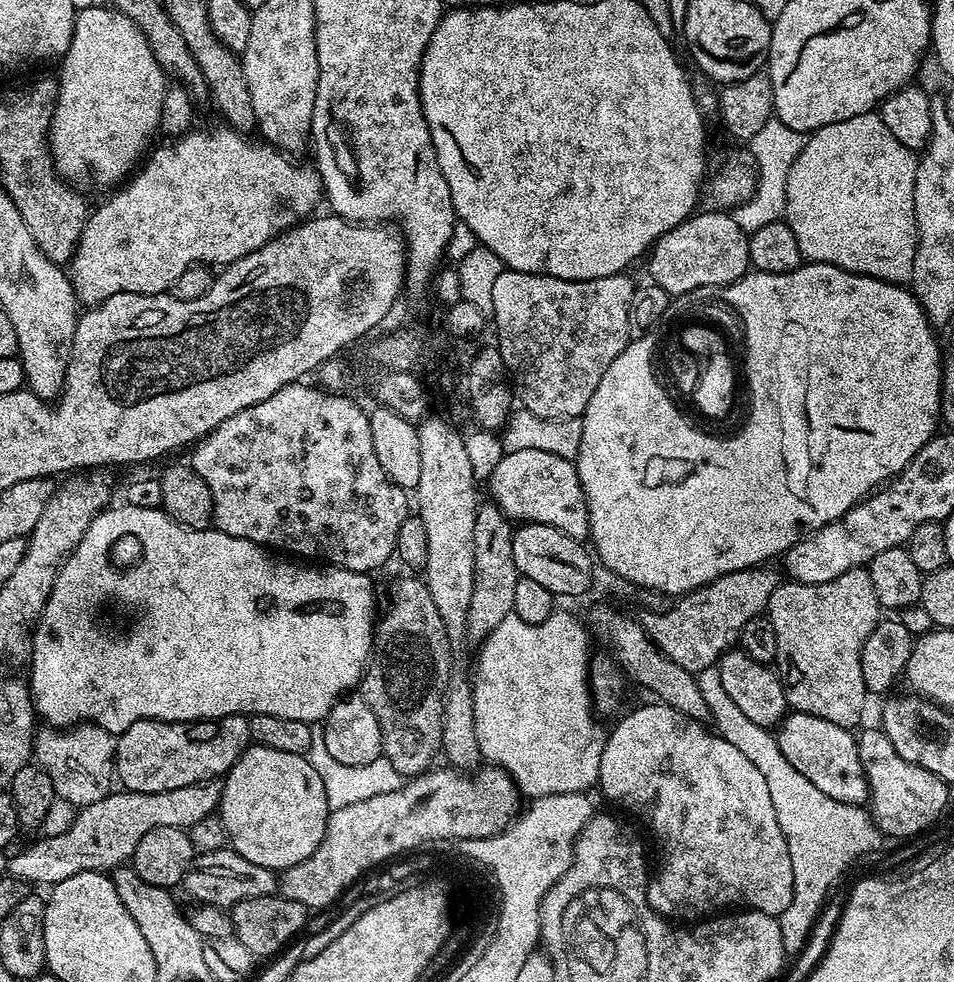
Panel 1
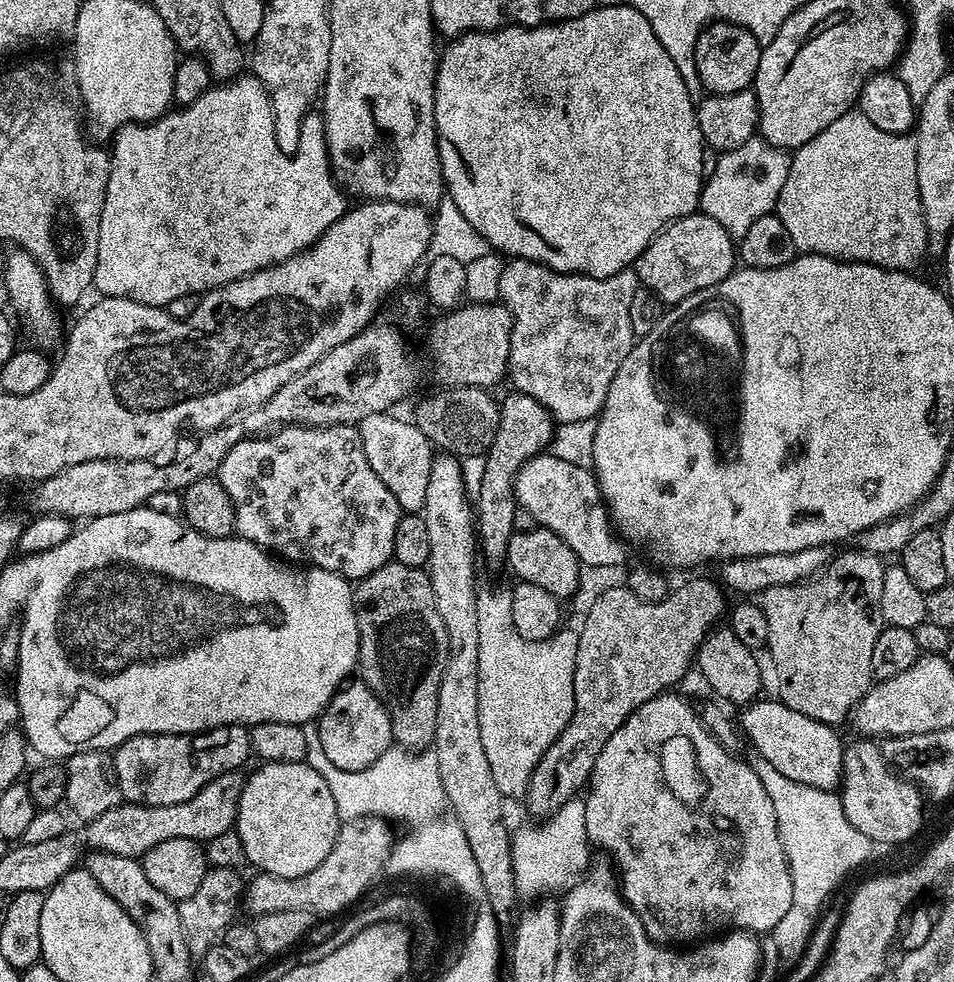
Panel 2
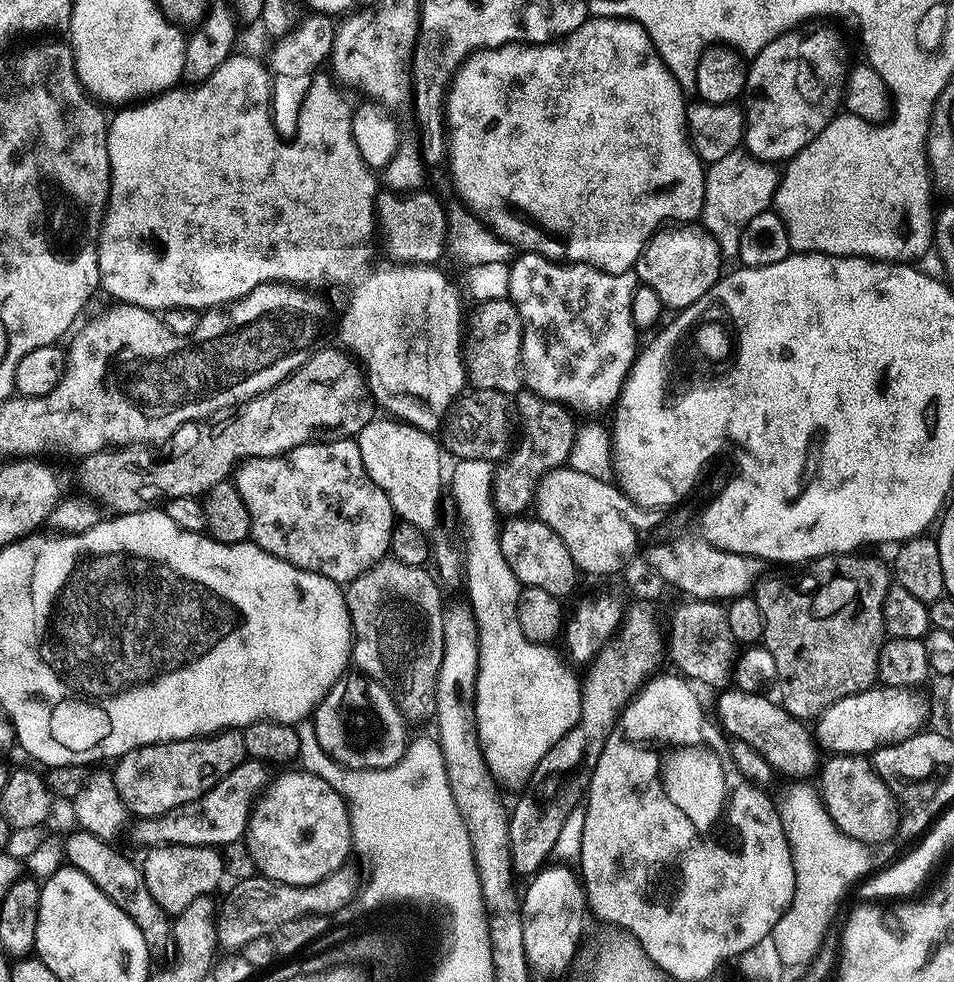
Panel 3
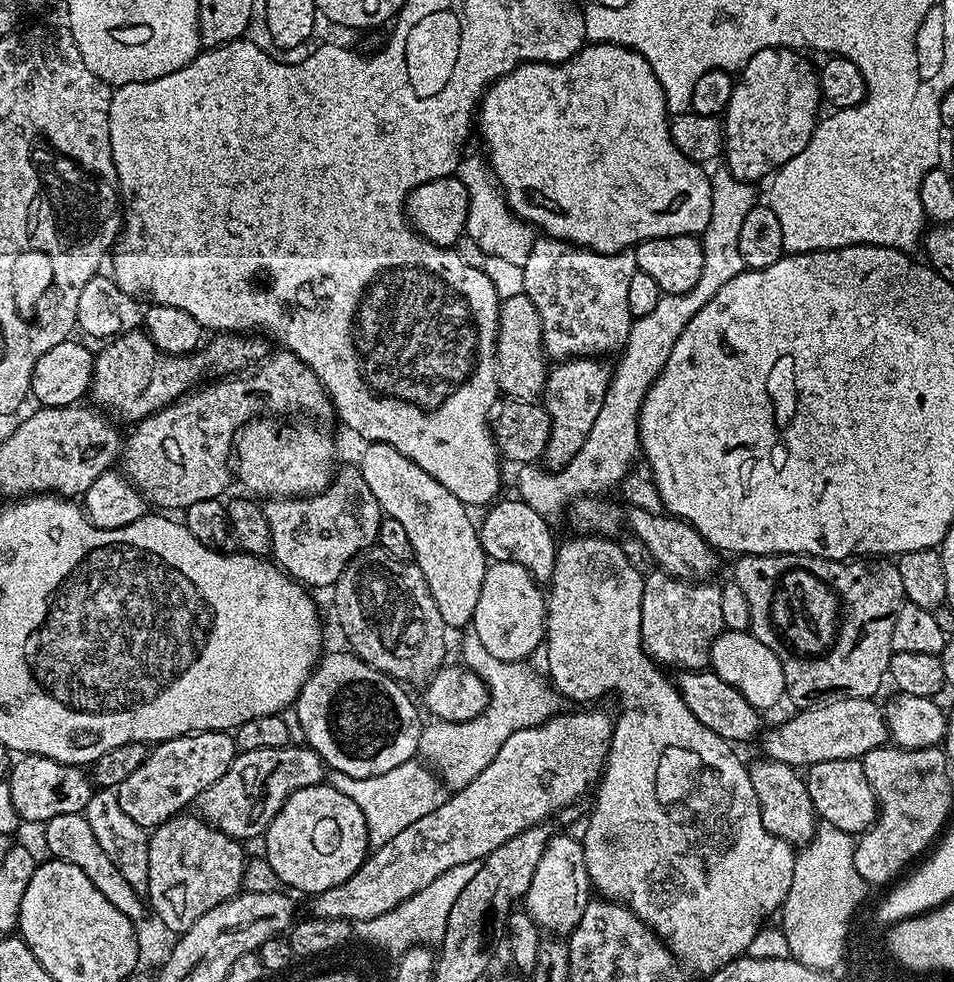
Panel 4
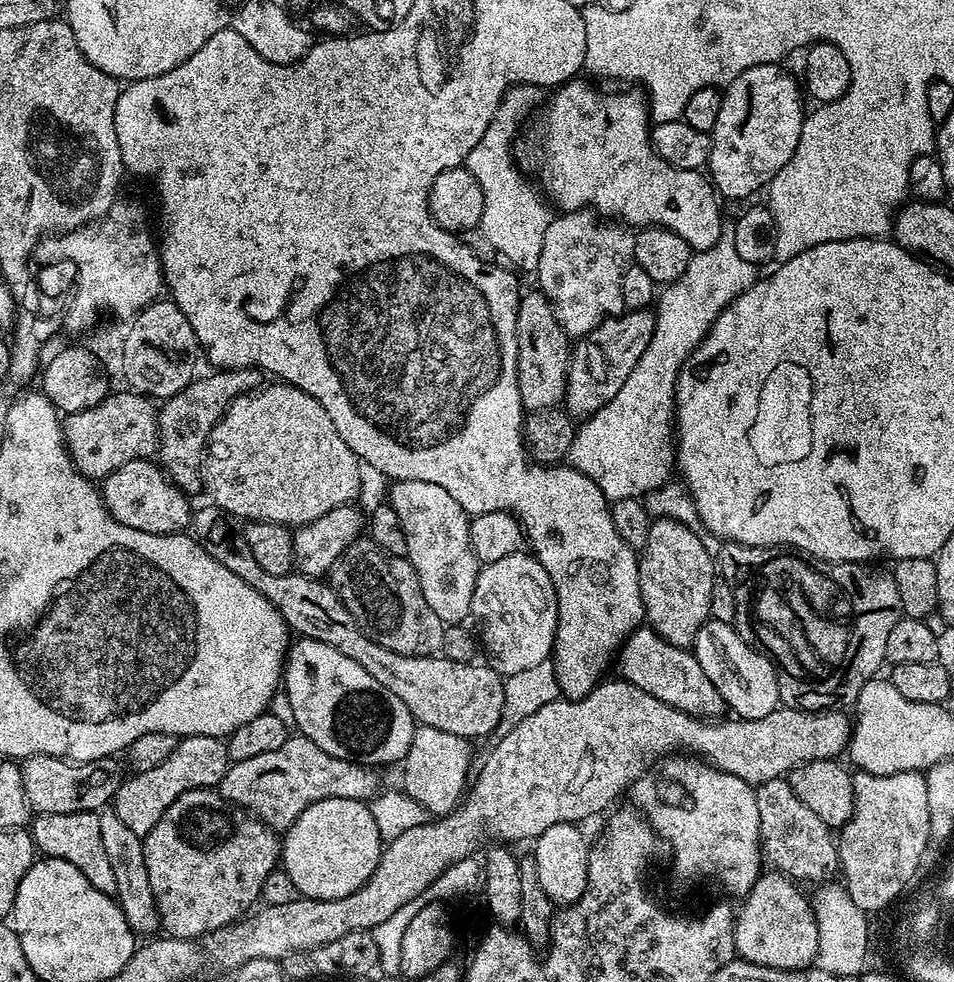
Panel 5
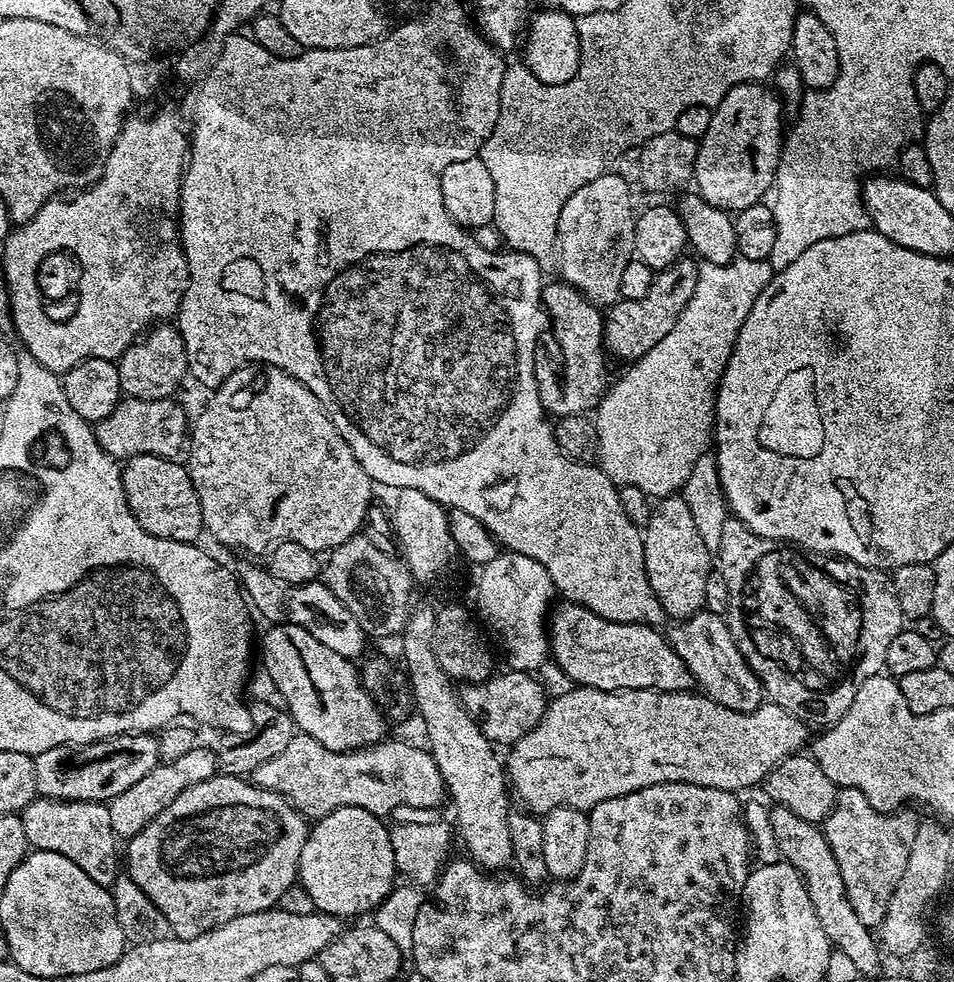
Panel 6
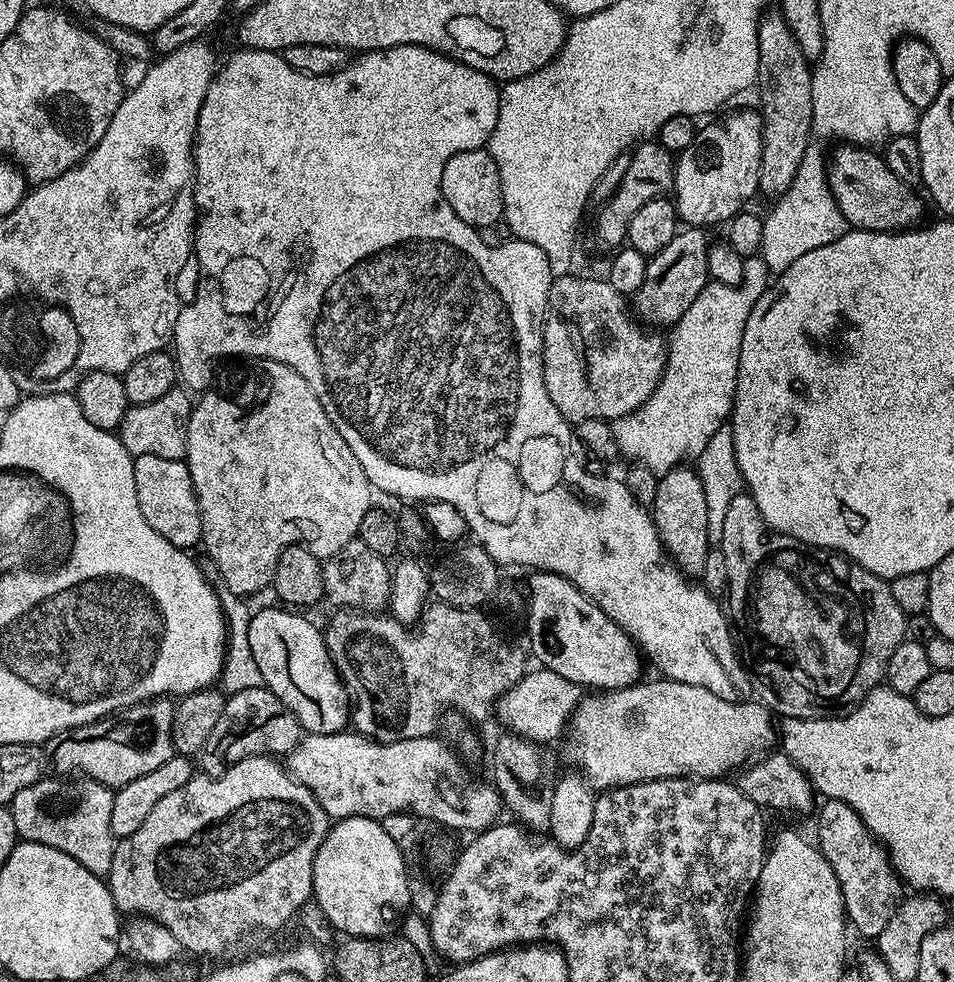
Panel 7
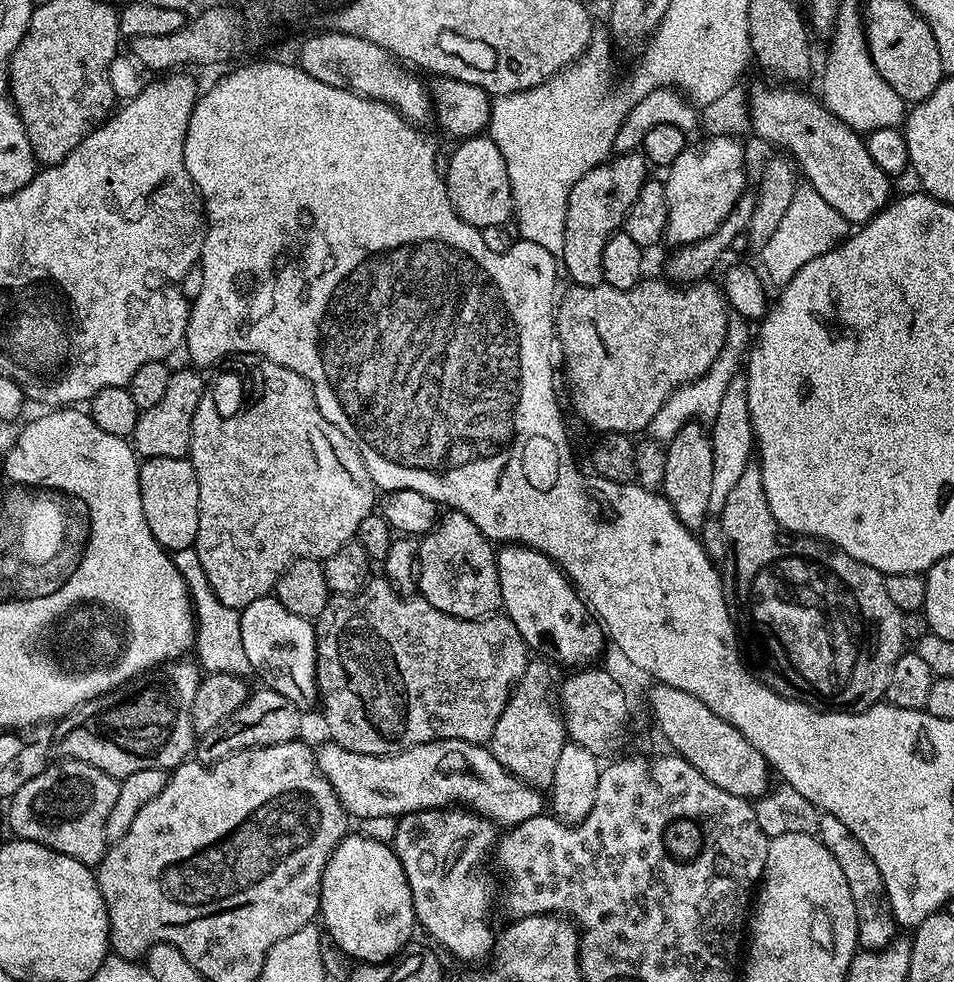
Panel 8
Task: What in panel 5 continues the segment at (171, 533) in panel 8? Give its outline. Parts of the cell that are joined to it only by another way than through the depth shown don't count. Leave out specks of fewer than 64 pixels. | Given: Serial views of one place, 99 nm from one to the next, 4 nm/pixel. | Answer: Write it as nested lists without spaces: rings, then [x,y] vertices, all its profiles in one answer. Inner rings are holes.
[[[151,459],[125,462],[123,466],[118,466],[118,470],[104,477],[99,489],[104,499],[104,509],[122,526],[130,526],[130,530],[146,530],[146,534],[170,534],[183,533],[189,527],[194,511],[193,505],[188,505],[189,497],[170,479],[159,463]]]

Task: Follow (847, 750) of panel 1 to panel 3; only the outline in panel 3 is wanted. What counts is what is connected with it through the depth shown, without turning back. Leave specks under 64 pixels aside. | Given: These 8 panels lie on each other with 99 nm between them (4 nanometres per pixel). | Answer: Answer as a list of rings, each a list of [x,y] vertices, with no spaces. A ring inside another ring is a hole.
[[[724,690],[716,700],[716,716],[719,727],[733,740],[748,743],[766,758],[771,767],[788,778],[808,778],[822,764],[822,752],[816,743],[813,729],[805,721],[791,716],[783,704],[775,699],[767,700],[764,694],[749,694],[739,690]]]

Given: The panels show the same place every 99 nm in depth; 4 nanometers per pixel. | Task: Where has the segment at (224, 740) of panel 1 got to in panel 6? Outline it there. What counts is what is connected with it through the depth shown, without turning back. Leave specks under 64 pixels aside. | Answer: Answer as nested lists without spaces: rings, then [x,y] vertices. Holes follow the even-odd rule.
[[[198,746],[185,755],[174,758],[174,762],[157,764],[154,770],[150,770],[150,774],[145,774],[140,781],[134,782],[134,786],[122,790],[122,794],[107,801],[110,826],[114,826],[114,834],[117,838],[131,838],[134,834],[146,830],[146,826],[150,826],[150,822],[154,822],[154,818],[158,818],[158,814],[162,814],[162,810],[166,810],[166,806],[170,806],[170,802],[174,802],[174,798],[182,794],[182,790],[190,790],[190,786],[206,782],[217,775],[217,772],[215,751],[204,746]]]

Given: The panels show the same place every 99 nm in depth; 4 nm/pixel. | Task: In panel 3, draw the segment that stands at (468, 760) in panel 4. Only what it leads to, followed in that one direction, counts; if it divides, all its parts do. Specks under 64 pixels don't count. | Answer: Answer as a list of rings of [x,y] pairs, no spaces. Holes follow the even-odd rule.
[[[466,459],[455,461],[452,472],[452,496],[462,524],[465,538],[464,580],[466,596],[478,626],[480,657],[478,658],[478,682],[476,683],[476,737],[484,755],[486,766],[499,781],[517,776],[518,770],[535,767],[536,763],[563,738],[579,721],[581,681],[568,669],[569,661],[555,652],[551,643],[535,644],[528,641],[516,621],[506,614],[502,592],[504,588],[519,587],[519,581],[506,565],[499,536],[498,513],[492,502],[492,482],[495,463],[490,459]]]

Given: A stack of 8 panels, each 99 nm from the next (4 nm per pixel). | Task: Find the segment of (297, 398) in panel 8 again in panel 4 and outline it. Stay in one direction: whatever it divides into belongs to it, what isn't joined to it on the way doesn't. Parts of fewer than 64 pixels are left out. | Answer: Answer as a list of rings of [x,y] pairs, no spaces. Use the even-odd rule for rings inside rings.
[[[257,418],[252,421],[251,424],[245,425],[243,430],[239,433],[238,439],[234,445],[234,472],[246,487],[249,488],[251,495],[256,498],[279,498],[282,496],[299,496],[301,498],[305,496],[314,496],[318,492],[323,492],[332,482],[334,475],[334,467],[332,468],[332,459],[336,456],[336,448],[332,445],[332,440],[323,432],[320,427],[312,422],[304,422],[308,424],[284,424],[288,422],[281,422],[276,418]]]

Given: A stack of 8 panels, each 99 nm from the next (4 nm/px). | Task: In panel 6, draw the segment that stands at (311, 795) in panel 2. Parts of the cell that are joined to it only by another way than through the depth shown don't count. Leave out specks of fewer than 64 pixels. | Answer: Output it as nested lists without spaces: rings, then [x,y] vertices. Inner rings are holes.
[[[342,806],[309,827],[300,855],[298,884],[313,899],[315,911],[347,918],[371,913],[393,892],[398,859],[391,848],[389,825],[358,806]]]

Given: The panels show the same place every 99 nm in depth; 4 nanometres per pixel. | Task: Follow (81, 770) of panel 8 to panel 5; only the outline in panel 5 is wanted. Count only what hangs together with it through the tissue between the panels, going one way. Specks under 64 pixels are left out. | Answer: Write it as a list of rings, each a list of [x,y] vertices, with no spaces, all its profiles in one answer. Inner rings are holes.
[[[75,812],[74,814],[39,814],[30,825],[32,840],[41,857],[70,862],[94,886],[94,890],[115,893],[114,870],[106,858],[106,850],[102,846],[102,830],[98,827],[99,815],[94,812]]]

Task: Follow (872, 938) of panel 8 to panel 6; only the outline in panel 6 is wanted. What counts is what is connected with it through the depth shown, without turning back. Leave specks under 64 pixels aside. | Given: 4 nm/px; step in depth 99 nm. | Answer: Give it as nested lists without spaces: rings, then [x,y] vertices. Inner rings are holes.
[[[840,788],[836,793],[836,804],[832,807],[831,814],[822,821],[824,837],[826,838],[826,842],[830,842],[830,850],[834,850],[834,858],[838,858],[838,866],[842,870],[842,882],[846,882],[846,898],[850,898],[850,906],[854,906],[854,914],[858,914],[858,918],[862,918],[862,922],[870,930],[875,929],[886,918],[886,910],[890,906],[890,898],[894,894],[894,890],[906,870],[906,862],[910,858],[910,846],[914,842],[918,816],[908,811],[912,810],[900,810],[895,814],[879,812],[878,810],[874,810],[874,806],[868,801],[866,794],[862,794],[862,790],[858,790],[857,788]]]

